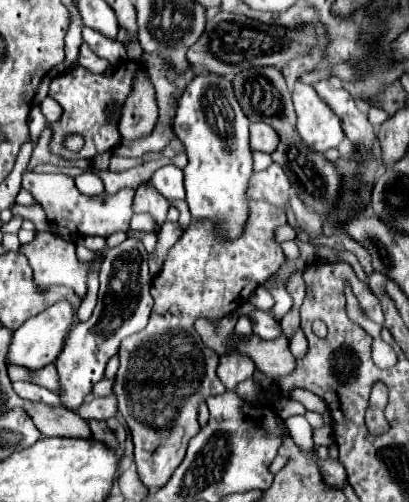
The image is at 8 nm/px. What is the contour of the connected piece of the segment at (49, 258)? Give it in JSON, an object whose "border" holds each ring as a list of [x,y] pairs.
{"border":[[[45,231],[43,235],[37,233],[37,237],[29,245],[21,245],[19,251],[29,259],[29,265],[33,269],[33,279],[39,289],[49,289],[53,285],[65,285],[65,287],[71,287],[79,295],[79,299],[87,297],[87,279],[89,279],[89,271],[93,269],[93,265],[77,259],[75,243],[65,241],[61,235]]]}

